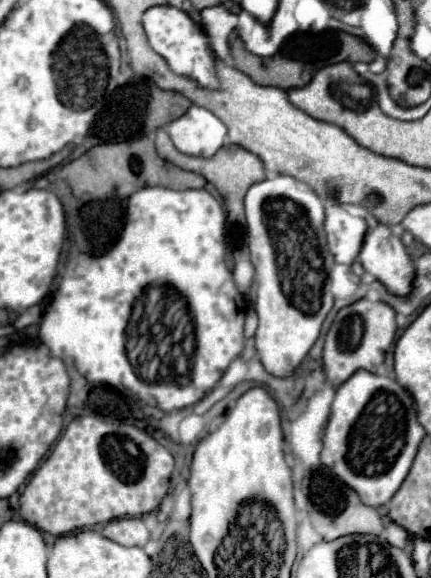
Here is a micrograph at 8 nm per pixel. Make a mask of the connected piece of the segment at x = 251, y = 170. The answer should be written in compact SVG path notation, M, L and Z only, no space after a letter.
M158 129L158 131L156 131L156 151L158 151L158 155L160 155L162 159L178 165L180 169L194 171L194 173L202 175L208 183L212 183L212 185L218 189L218 193L222 195L222 199L224 199L224 205L226 205L226 211L228 211L228 221L230 221L230 223L244 223L244 195L246 195L246 191L250 189L250 185L260 183L260 181L266 179L264 163L260 161L258 155L246 151L246 149L240 147L240 145L228 145L228 149L222 147L222 149L220 149L214 157L210 157L210 159L190 157L190 155L180 153L180 151L174 147L174 143L170 141L166 129Z

